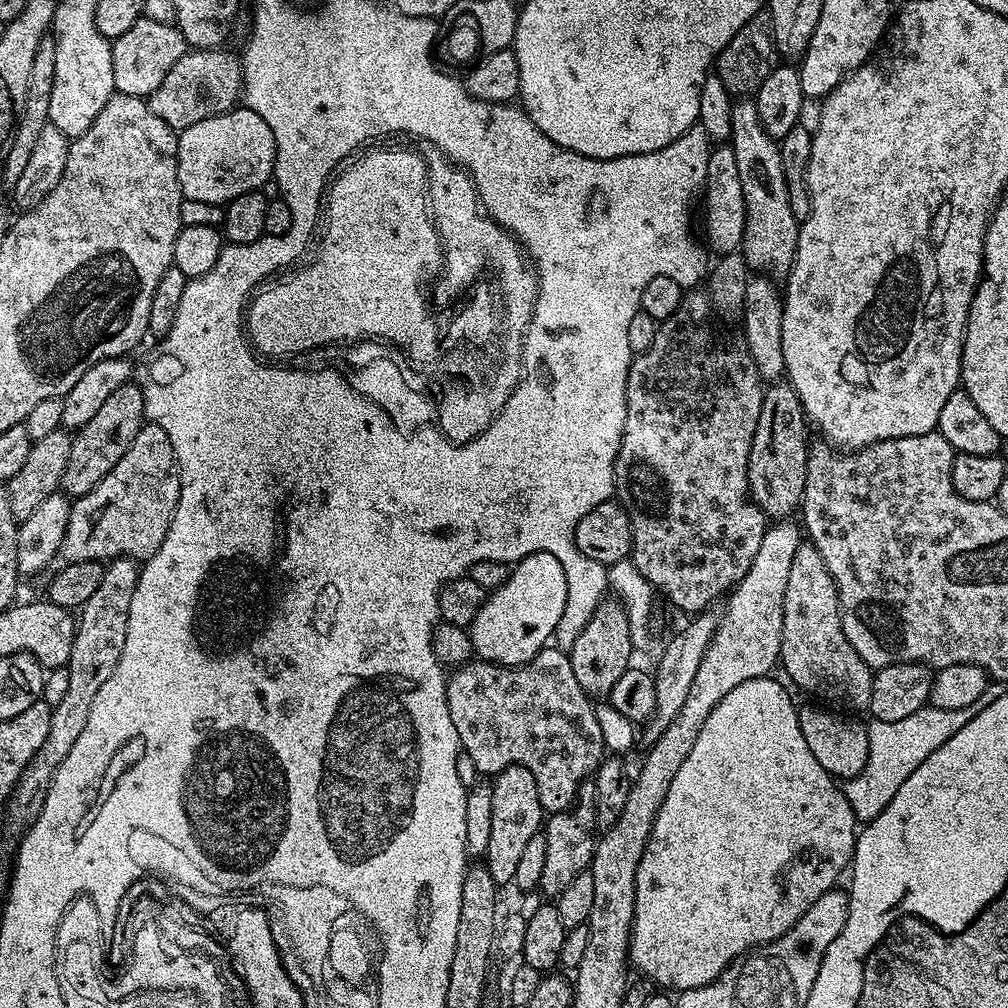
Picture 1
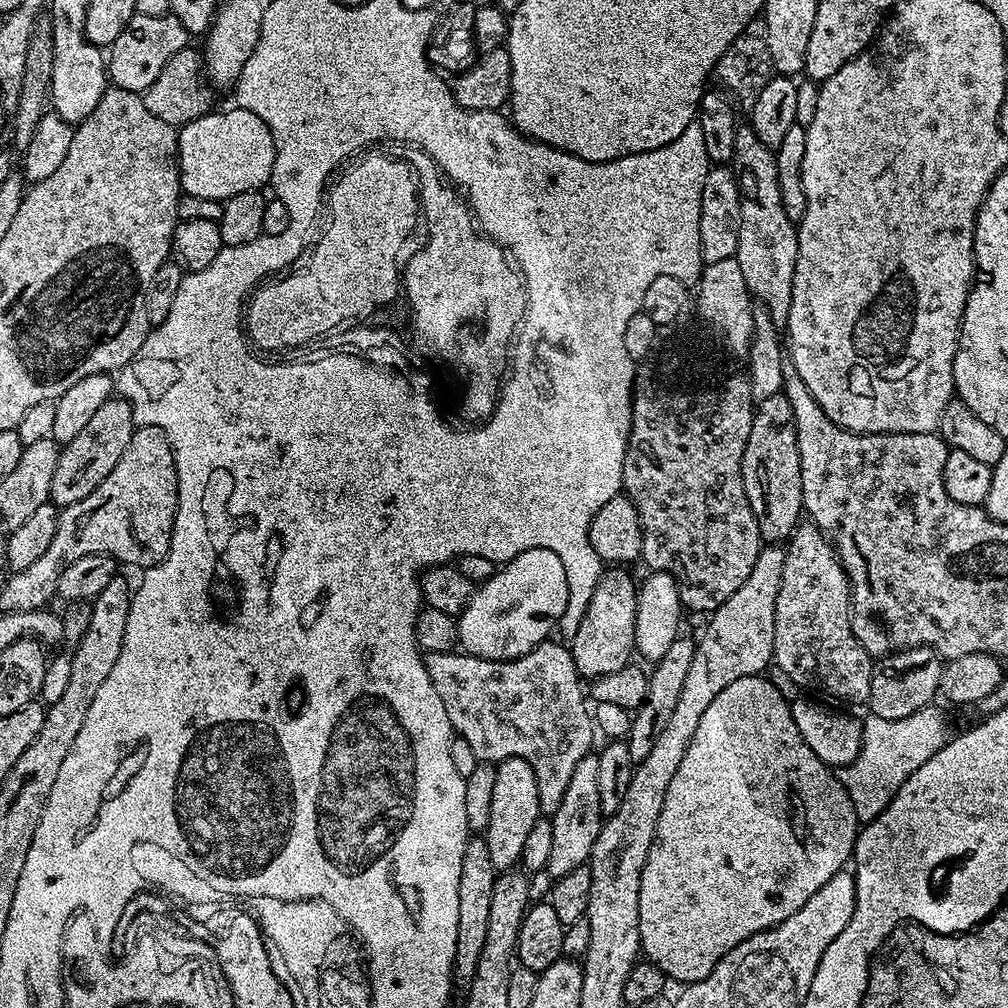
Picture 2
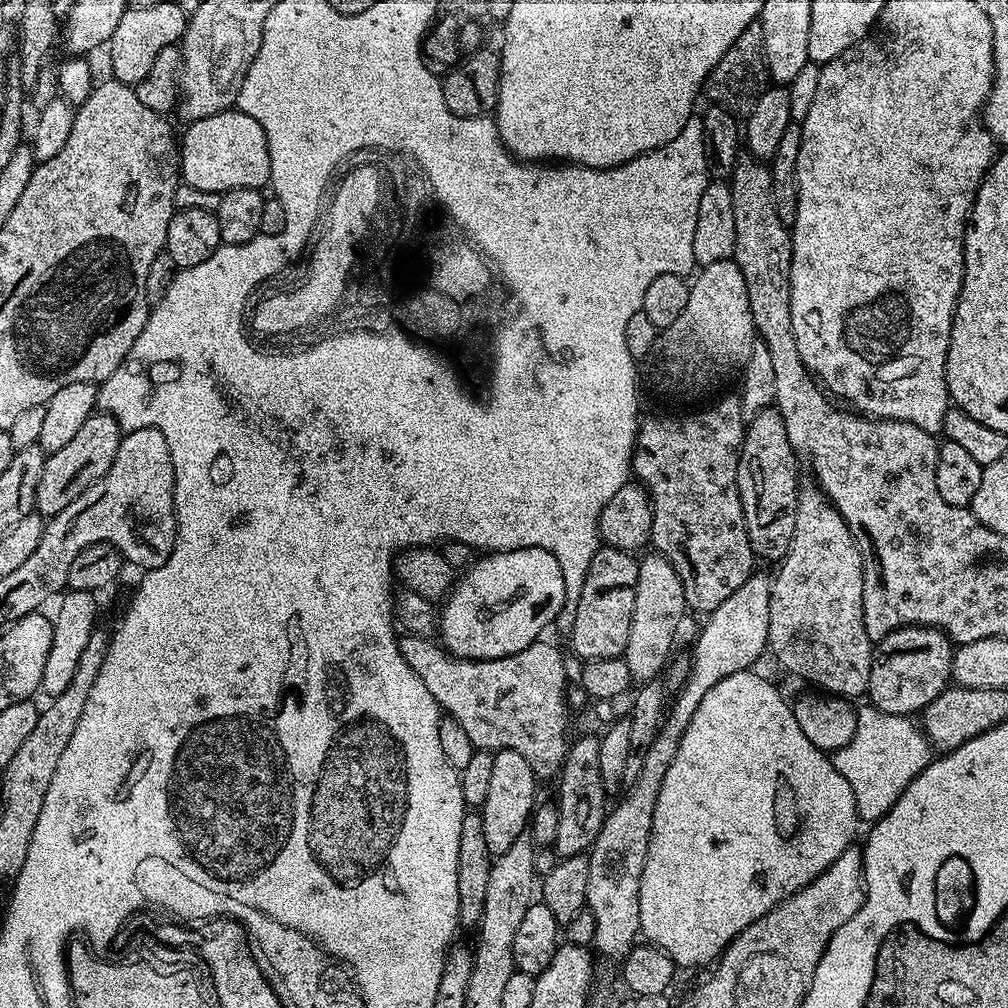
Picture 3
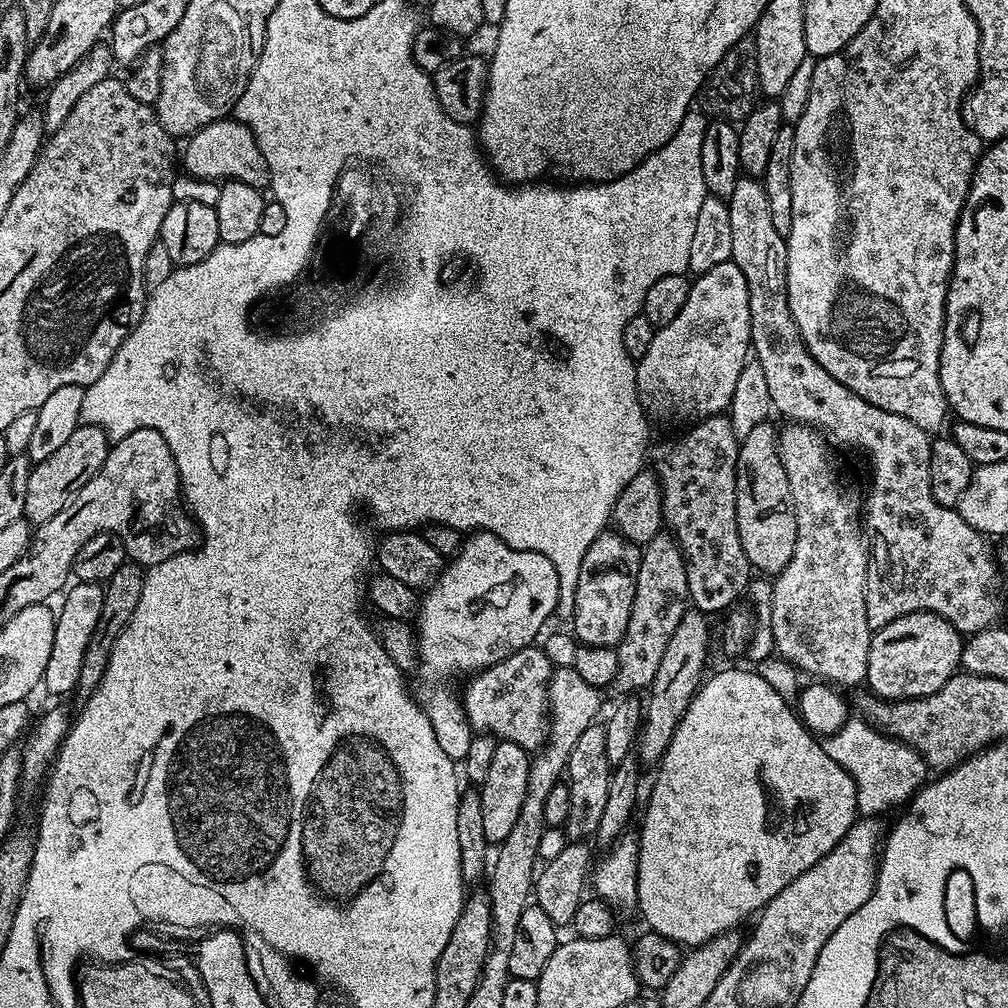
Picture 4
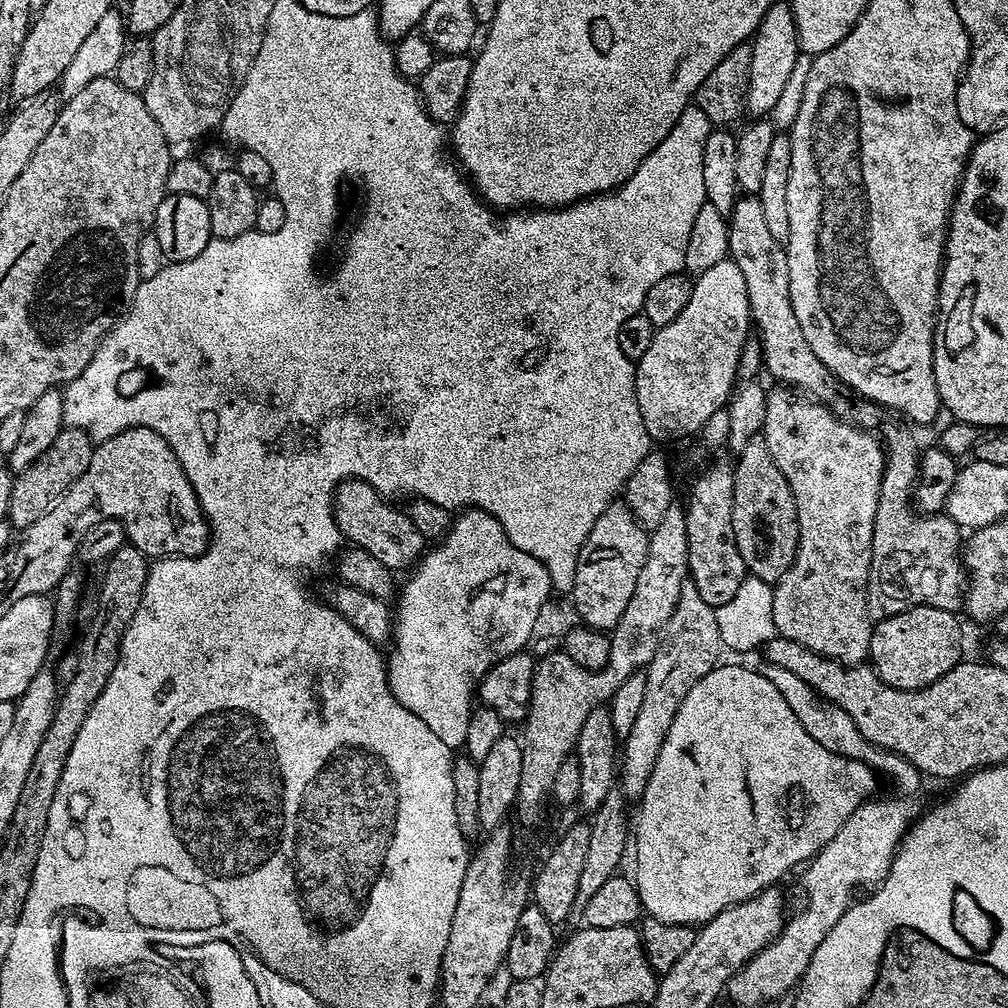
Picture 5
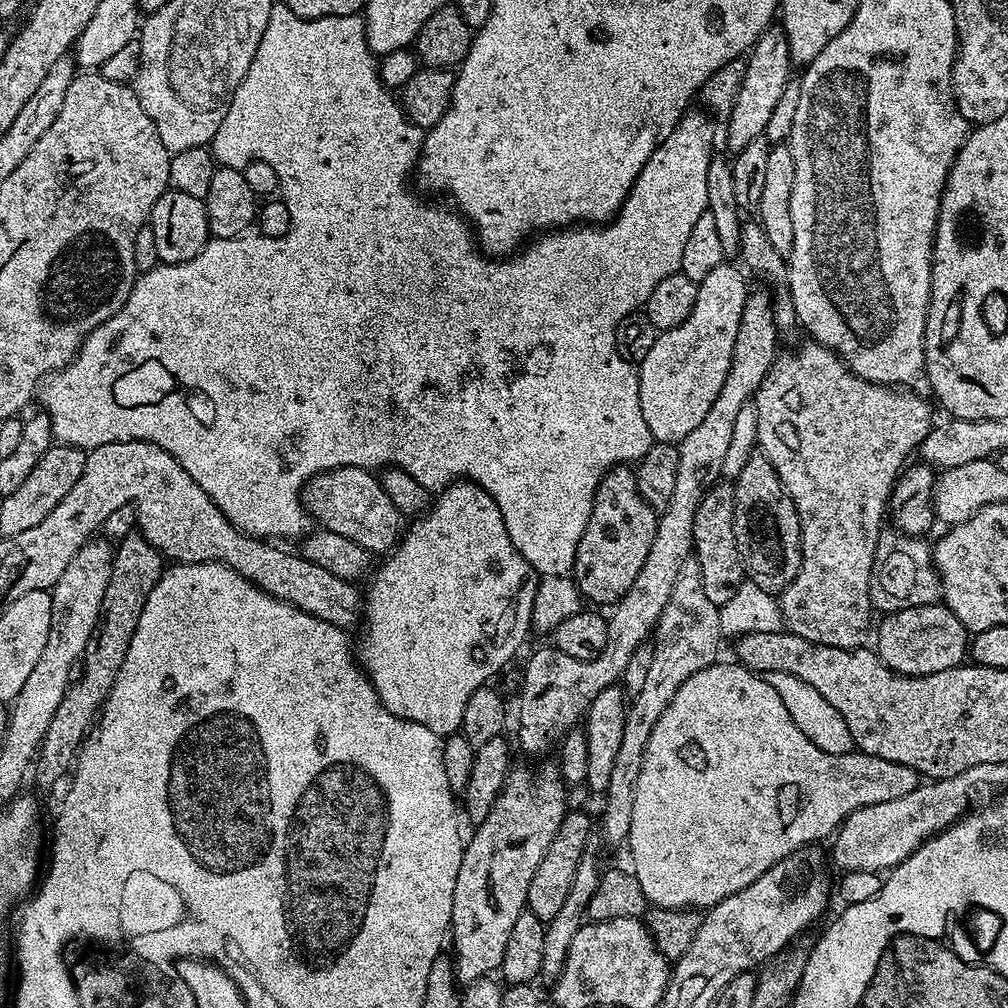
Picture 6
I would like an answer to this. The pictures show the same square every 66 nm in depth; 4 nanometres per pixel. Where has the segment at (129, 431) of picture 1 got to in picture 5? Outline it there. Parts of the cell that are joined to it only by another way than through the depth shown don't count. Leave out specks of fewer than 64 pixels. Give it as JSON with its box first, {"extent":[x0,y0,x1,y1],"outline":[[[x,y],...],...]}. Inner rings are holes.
{"extent":[7,426,94,530],"outline":[[[65,426],[58,438],[54,438],[54,446],[50,446],[50,450],[46,450],[46,454],[38,458],[38,462],[31,464],[27,470],[13,479],[7,523],[11,524],[13,529],[23,530],[34,526],[38,518],[50,514],[50,510],[58,506],[61,498],[68,495],[70,486],[74,486],[74,482],[78,482],[78,478],[86,474],[93,447],[94,441],[91,436],[85,436],[84,433]]]}

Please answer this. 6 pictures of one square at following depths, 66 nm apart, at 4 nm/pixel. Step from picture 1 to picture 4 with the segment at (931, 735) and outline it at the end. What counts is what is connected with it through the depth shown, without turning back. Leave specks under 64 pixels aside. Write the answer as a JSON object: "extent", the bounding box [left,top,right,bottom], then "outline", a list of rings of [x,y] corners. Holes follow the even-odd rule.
{"extent":[822,715,930,808],"outline":[[[849,715],[848,721],[833,736],[822,740],[826,754],[845,768],[856,780],[857,789],[864,792],[884,792],[884,804],[888,808],[907,805],[908,801],[924,787],[930,776],[930,769],[909,746],[900,740],[884,735],[878,728],[873,728],[863,716]]]}

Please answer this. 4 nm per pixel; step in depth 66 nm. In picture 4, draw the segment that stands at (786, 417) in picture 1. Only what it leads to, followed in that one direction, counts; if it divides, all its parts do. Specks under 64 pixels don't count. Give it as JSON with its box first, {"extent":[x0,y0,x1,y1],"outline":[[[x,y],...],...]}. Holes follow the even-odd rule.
{"extent":[736,419,796,574],"outline":[[[771,419],[766,422],[758,422],[758,426],[754,426],[754,430],[750,430],[750,434],[746,434],[740,440],[740,449],[738,450],[738,458],[736,459],[736,521],[738,522],[738,538],[742,538],[742,550],[746,550],[746,558],[753,569],[760,574],[768,574],[764,572],[772,572],[778,574],[790,562],[790,558],[794,554],[794,542],[796,541],[796,515],[794,514],[794,494],[790,494],[790,478],[786,478],[786,466],[782,466],[782,458],[780,457],[780,428]]]}

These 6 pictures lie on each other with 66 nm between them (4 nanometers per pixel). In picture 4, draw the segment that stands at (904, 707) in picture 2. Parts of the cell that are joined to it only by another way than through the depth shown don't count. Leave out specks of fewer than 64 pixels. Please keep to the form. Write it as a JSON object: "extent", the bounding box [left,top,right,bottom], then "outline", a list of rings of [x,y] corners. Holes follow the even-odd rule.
{"extent":[867,612,965,700],"outline":[[[915,612],[902,614],[902,618],[894,618],[894,622],[886,622],[886,626],[875,629],[870,642],[868,655],[867,687],[873,695],[882,700],[917,700],[934,694],[934,690],[942,690],[951,676],[957,675],[960,659],[964,649],[965,637],[953,624],[946,622],[933,612]]]}

